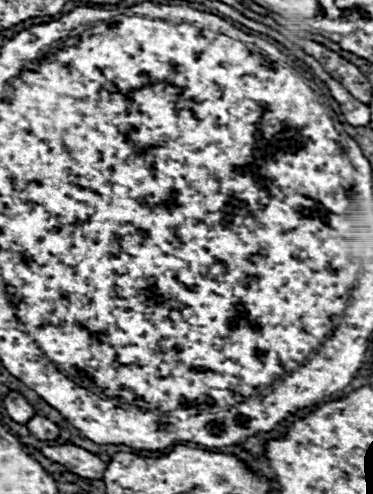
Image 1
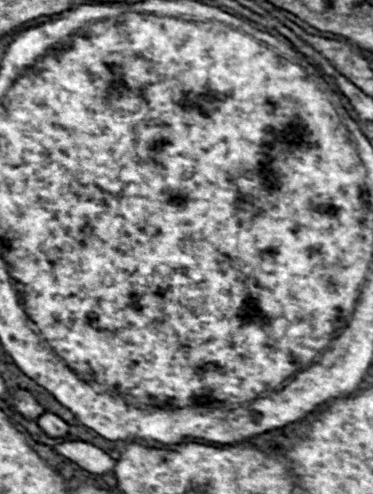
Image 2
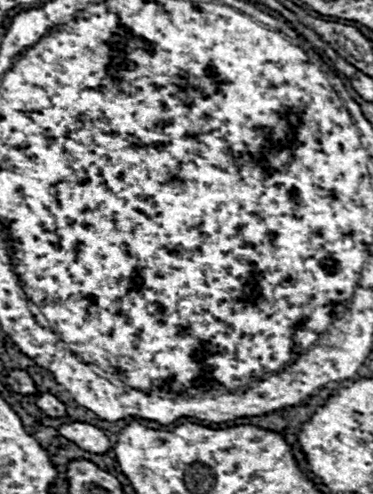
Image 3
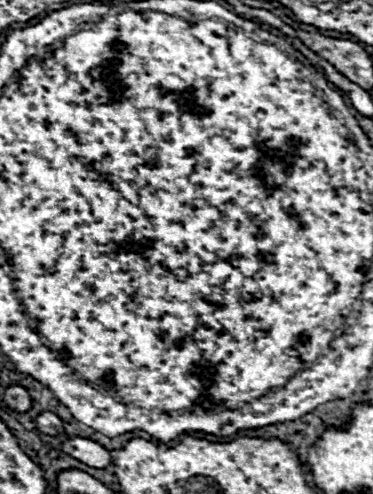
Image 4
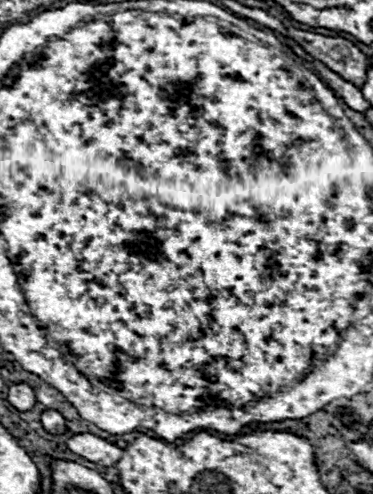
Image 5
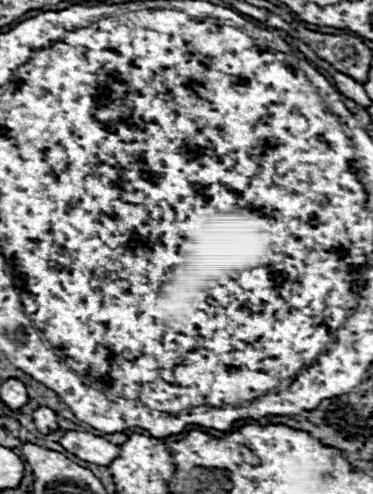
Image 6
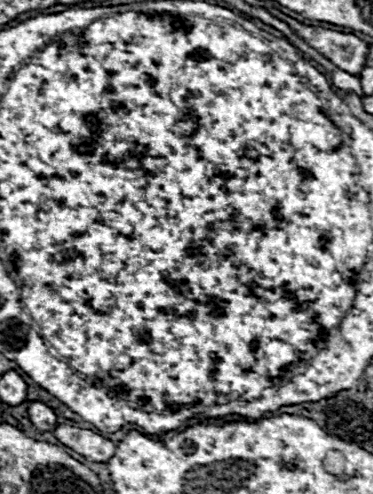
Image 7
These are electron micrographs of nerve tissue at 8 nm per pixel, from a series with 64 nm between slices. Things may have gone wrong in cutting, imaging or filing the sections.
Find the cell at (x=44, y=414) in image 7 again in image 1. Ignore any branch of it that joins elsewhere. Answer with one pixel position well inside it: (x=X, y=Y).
(x=42, y=428)

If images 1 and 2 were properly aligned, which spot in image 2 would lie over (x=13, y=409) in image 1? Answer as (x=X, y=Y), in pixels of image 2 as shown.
(x=24, y=407)

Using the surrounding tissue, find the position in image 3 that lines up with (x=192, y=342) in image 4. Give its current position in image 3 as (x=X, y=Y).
(x=192, y=324)

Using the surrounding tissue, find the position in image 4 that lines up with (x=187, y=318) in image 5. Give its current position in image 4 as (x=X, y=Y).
(x=181, y=318)

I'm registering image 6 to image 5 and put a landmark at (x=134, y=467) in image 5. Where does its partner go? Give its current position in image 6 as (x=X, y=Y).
(x=128, y=467)

